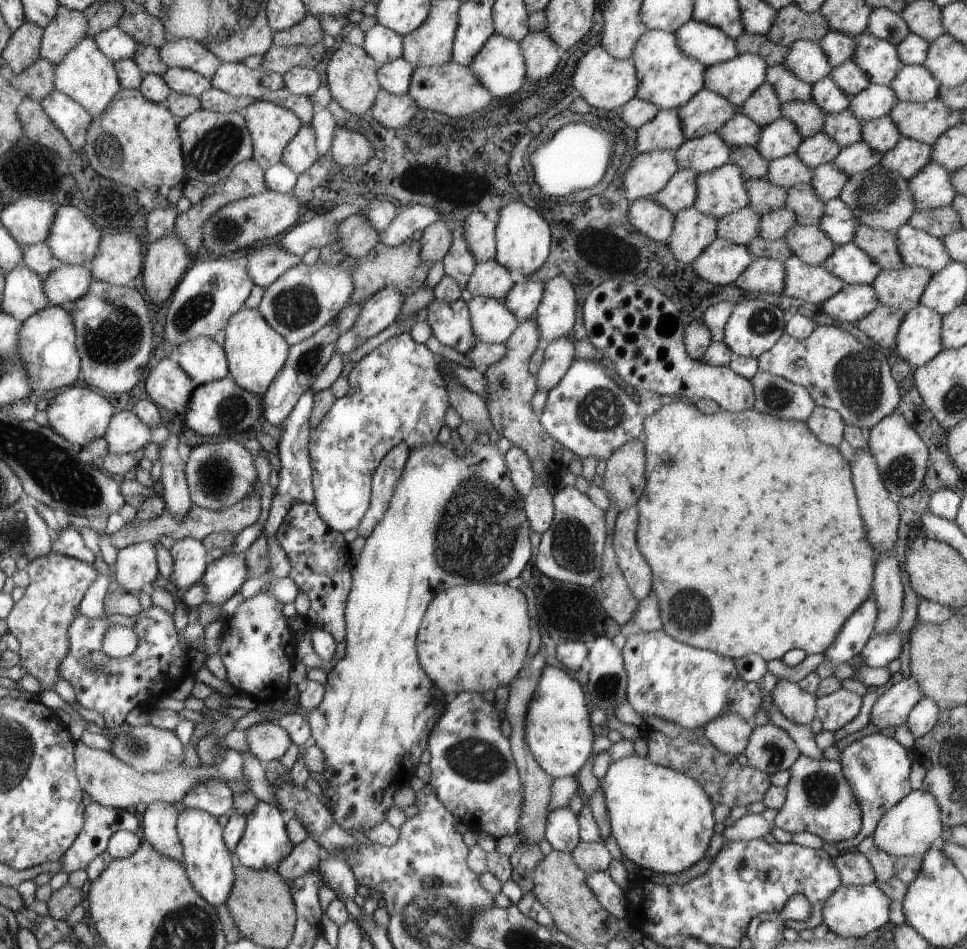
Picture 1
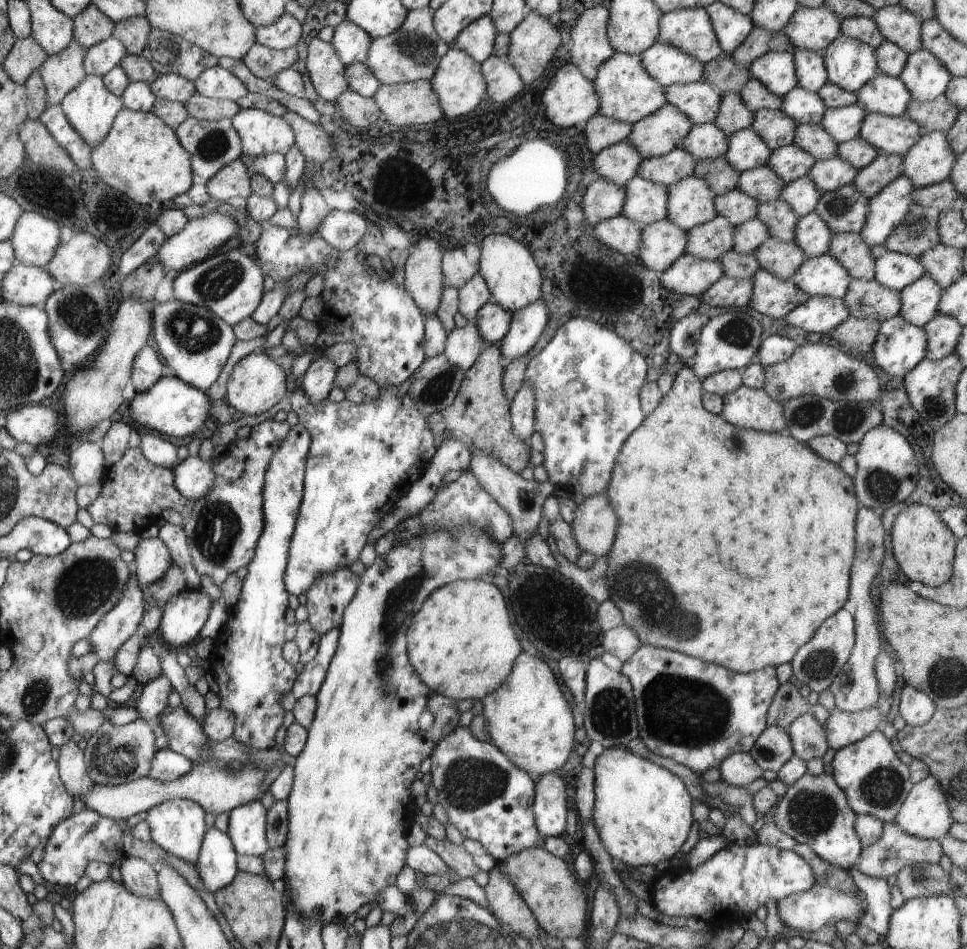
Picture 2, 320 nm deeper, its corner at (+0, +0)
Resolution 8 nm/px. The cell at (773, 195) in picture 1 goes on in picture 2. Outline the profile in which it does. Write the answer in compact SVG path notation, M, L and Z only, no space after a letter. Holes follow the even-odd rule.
M738 189L716 196L717 214L727 218L734 227L753 219L758 205L758 201Z

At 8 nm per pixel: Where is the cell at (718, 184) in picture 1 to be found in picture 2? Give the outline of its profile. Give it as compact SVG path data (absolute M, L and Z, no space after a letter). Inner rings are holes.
M690 175L668 186L668 219L689 232L695 226L717 217L713 190L696 175Z

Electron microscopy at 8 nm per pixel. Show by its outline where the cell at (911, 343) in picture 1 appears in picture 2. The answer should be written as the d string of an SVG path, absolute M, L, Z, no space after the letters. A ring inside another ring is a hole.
M899 314L894 318L882 321L871 350L874 366L880 373L886 373L892 378L903 379L925 358L926 343L925 330L906 322Z

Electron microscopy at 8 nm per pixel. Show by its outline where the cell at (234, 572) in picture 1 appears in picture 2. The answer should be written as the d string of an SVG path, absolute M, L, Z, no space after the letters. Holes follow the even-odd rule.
M186 588L163 606L159 624L163 641L173 651L185 649L194 642L206 622L212 602L204 590Z

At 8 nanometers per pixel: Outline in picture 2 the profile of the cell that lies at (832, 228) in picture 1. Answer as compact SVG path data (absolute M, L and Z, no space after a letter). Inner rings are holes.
M812 212L797 222L793 241L802 249L806 258L813 259L827 253L832 237L833 232L826 221Z

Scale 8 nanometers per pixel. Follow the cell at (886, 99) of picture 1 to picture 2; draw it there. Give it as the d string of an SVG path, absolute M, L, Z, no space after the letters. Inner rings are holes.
M856 102L852 106L826 109L819 125L837 144L859 136L859 128L866 111Z

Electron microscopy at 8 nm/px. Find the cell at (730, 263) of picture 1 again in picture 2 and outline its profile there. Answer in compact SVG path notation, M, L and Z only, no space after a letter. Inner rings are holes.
M685 252L660 274L666 290L691 297L699 297L724 276L724 267L718 261L705 261Z

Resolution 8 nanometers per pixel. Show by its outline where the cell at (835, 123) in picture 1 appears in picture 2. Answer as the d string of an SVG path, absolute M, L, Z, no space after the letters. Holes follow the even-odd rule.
M799 124L795 128L793 143L810 153L816 160L831 159L837 155L837 142L818 125Z

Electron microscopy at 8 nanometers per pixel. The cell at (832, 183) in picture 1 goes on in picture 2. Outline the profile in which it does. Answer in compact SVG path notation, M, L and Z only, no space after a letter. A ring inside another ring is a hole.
M804 175L802 178L787 184L782 189L779 198L787 202L793 211L802 218L814 212L821 196L817 186Z

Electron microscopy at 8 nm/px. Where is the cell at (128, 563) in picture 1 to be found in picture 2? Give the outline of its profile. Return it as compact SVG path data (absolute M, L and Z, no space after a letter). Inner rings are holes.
M132 573L121 600L105 614L90 640L92 652L100 662L114 661L121 646L133 636L145 617L145 593Z

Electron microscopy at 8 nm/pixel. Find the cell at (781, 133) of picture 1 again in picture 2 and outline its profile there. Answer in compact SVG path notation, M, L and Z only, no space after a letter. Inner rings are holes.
M748 127L728 137L724 156L734 170L743 173L766 165L771 154L772 151L768 148L766 141Z

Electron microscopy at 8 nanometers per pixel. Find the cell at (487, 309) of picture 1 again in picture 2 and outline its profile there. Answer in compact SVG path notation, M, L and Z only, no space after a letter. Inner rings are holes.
M468 322L464 328L455 328L448 333L443 355L452 365L467 371L480 356L483 341L474 322Z

